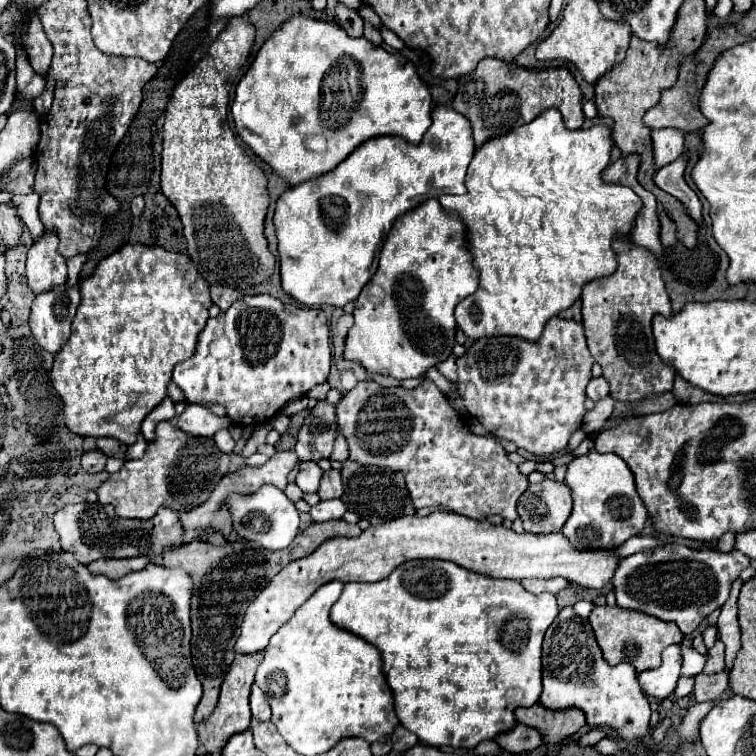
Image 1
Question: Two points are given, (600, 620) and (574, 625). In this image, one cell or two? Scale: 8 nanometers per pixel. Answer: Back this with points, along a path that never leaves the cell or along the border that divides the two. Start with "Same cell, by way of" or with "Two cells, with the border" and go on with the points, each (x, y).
Two cells, with the border (589, 618), (591, 627), (595, 632), (595, 639), (599, 644), (600, 652), (604, 655), (605, 661), (612, 666), (629, 662), (637, 670), (638, 674)

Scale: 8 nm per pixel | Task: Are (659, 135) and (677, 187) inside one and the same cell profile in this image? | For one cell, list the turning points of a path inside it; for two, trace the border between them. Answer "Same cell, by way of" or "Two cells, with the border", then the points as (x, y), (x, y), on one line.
Two cells, with the border (656, 170), (662, 169), (665, 165), (669, 165), (675, 159), (685, 155)

